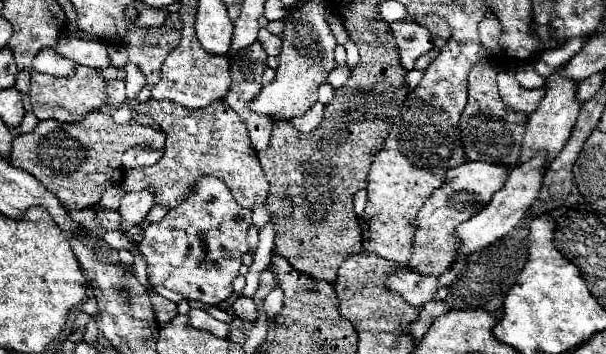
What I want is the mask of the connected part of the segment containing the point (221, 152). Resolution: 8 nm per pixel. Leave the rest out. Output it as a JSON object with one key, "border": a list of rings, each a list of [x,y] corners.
{"border":[[[148,100],[144,104],[132,106],[136,114],[148,114],[154,118],[154,122],[160,126],[160,130],[166,134],[166,146],[164,156],[160,162],[148,168],[134,168],[124,172],[122,188],[126,192],[134,190],[146,190],[152,188],[156,196],[156,204],[164,206],[166,210],[176,208],[190,196],[194,184],[202,176],[214,176],[222,180],[234,200],[244,208],[254,208],[254,204],[264,204],[268,196],[268,180],[260,168],[260,162],[256,154],[232,154],[232,138],[236,138],[236,132],[244,124],[242,118],[224,102],[208,104],[206,108],[188,110],[176,102],[156,102]]]}

